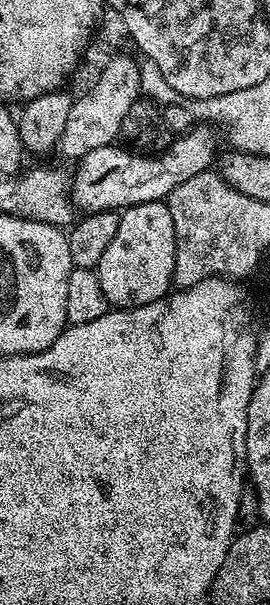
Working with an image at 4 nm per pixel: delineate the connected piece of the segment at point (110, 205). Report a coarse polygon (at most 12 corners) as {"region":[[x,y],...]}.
{"region":[[212,127],[158,156],[99,146],[76,161],[74,205],[88,214],[164,201],[214,167]]}

